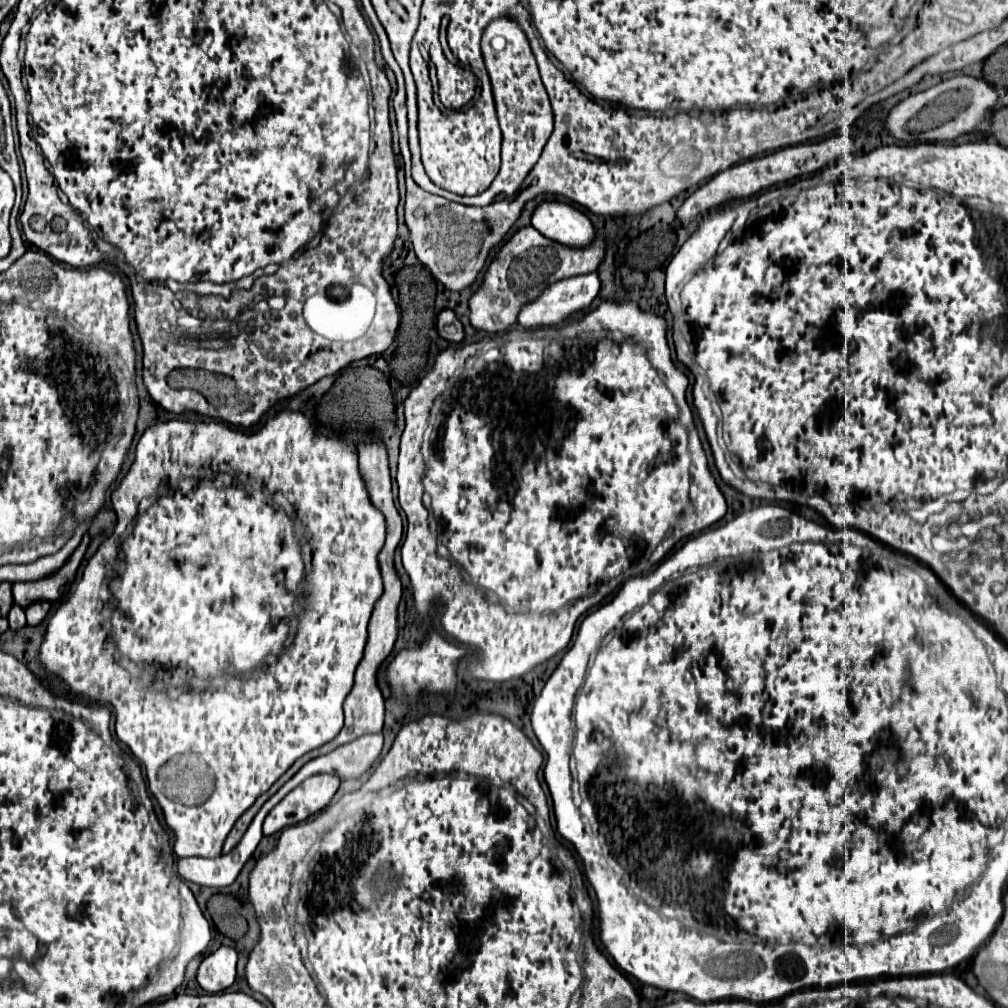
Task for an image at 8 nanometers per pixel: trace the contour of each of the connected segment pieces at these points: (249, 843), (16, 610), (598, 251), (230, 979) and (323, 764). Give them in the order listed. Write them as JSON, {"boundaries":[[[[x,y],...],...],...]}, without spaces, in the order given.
{"boundaries":[[[[268,803],[258,811],[258,815],[252,819],[248,831],[244,833],[242,841],[236,845],[236,849],[228,855],[220,855],[216,859],[204,859],[204,857],[188,857],[178,859],[178,873],[196,885],[202,887],[228,887],[236,881],[238,873],[242,871],[244,863],[250,859],[250,855],[256,851],[260,839],[262,839],[262,821],[268,815]]],[[[14,605],[10,615],[8,615],[8,621],[10,621],[10,629],[12,631],[18,631],[22,627],[26,627],[26,615],[24,615],[24,609],[20,605]]],[[[524,227],[516,231],[510,237],[510,241],[502,245],[496,259],[490,263],[480,289],[470,297],[472,327],[486,333],[508,331],[514,323],[518,323],[520,309],[536,301],[548,285],[568,279],[572,275],[586,275],[596,271],[596,267],[600,265],[604,257],[604,245],[606,245],[606,239],[600,233],[596,235],[592,247],[586,247],[584,251],[576,251],[560,243],[556,245],[556,241],[550,241],[548,237],[538,233],[534,227]]],[[[220,947],[218,951],[210,953],[200,969],[198,969],[198,983],[208,993],[220,993],[228,989],[236,979],[236,951],[232,947]]],[[[362,735],[360,739],[354,739],[352,743],[346,743],[334,749],[332,753],[316,757],[310,763],[306,763],[306,767],[312,769],[312,773],[308,775],[314,775],[316,767],[316,775],[330,773],[336,775],[340,781],[358,779],[374,765],[374,761],[380,757],[380,751],[382,735]]]]}

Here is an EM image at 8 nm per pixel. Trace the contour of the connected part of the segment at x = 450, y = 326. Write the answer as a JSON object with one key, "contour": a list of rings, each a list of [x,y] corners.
{"contour":[[[446,309],[438,315],[438,333],[442,339],[450,341],[450,343],[460,343],[464,339],[464,329],[462,329],[462,323],[458,321],[458,317],[454,315],[454,311]]]}

